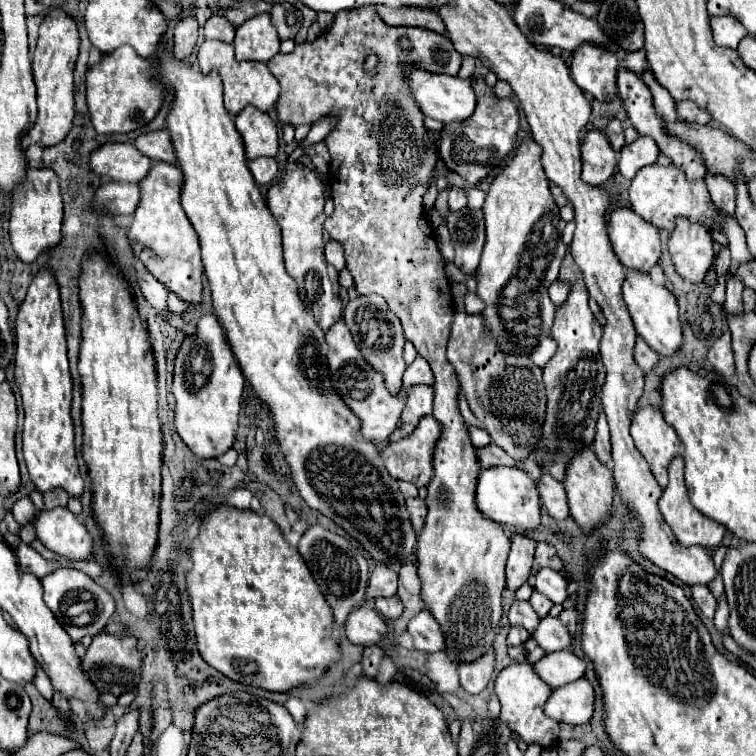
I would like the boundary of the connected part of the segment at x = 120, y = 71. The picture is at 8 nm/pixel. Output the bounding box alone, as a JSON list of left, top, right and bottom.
[85,46,163,134]

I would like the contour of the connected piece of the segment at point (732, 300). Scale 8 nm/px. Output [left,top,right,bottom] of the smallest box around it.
[723,278,745,316]

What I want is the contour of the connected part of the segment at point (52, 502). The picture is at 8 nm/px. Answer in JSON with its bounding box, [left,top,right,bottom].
[43,488,69,508]

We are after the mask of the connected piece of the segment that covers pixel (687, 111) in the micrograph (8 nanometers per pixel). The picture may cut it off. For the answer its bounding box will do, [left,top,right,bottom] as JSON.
[675,102,711,124]

